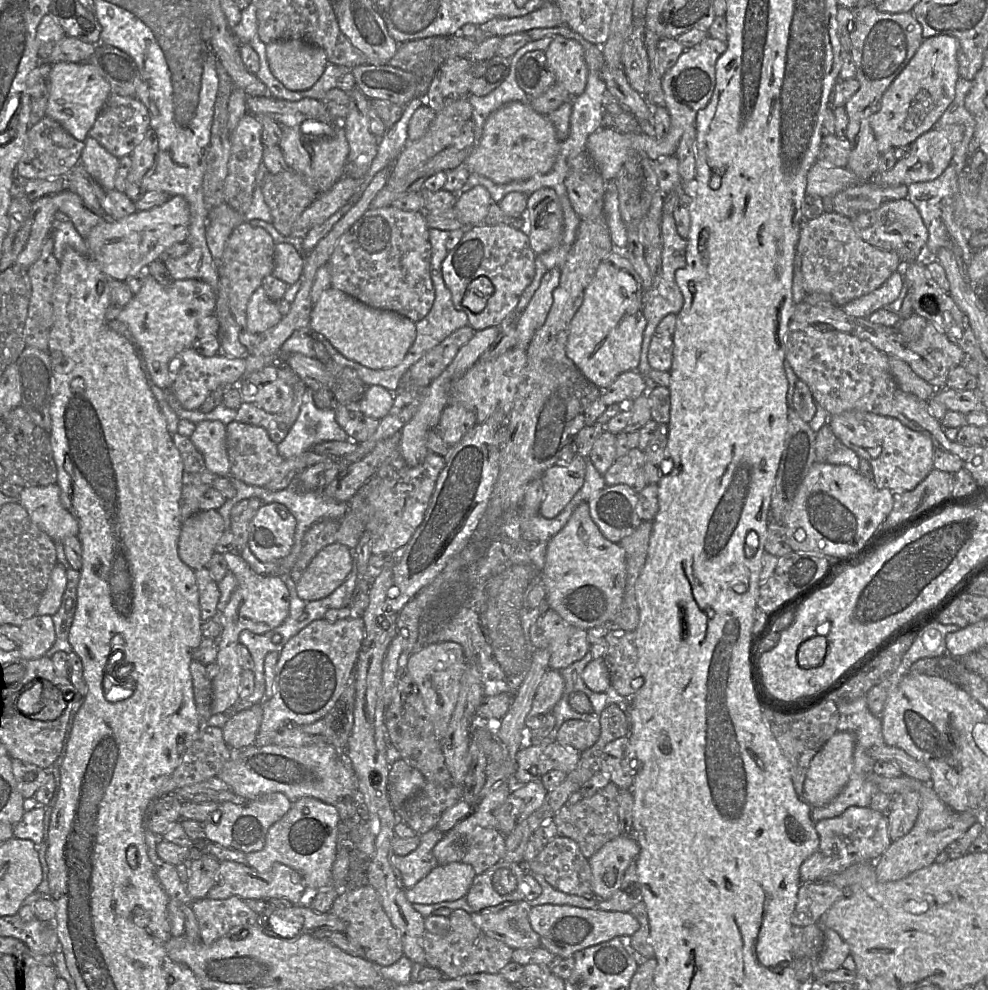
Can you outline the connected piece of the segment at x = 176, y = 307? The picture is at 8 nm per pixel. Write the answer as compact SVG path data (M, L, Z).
M147 275L141 290L134 295L116 319L129 328L143 356L152 381L162 390L169 389L173 382L173 368L179 354L193 347L197 340L200 321L214 314L217 293L208 283L198 279L174 280L169 286L162 286L153 277Z

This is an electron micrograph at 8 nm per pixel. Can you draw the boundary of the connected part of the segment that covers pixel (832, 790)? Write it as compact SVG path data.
M837 731L811 760L804 781L802 799L812 808L827 805L847 785L853 769L855 741L852 733Z

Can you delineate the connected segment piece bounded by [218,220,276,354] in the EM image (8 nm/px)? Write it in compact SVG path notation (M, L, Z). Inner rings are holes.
M245 220L233 230L218 261L219 276L224 275L229 281L231 313L238 325L239 340L247 348L248 354L258 344L259 334L251 333L247 328L247 304L254 291L262 286L263 279L273 272L275 244L269 232L261 227L254 227Z

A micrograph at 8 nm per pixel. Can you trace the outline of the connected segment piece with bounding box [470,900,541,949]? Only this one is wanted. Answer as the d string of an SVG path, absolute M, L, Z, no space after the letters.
M522 900L497 913L473 912L470 915L474 924L487 936L513 949L536 948L541 946L541 943L529 921L531 908L527 900Z

